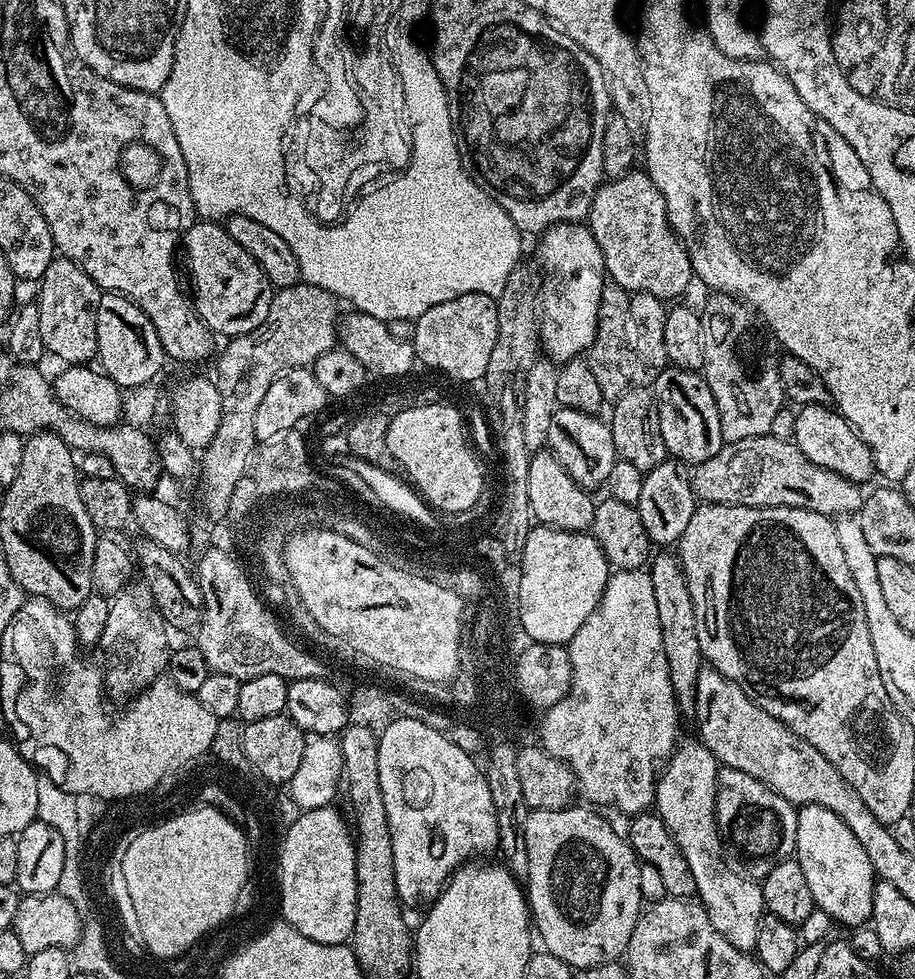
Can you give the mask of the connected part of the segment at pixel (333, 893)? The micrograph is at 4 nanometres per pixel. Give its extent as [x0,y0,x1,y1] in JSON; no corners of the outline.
[278,807,356,944]

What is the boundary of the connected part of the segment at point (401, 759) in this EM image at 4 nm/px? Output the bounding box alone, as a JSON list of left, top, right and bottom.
[378,716,500,905]

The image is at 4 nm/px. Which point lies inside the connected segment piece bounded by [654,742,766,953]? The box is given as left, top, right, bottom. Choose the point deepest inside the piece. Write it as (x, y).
(685, 799)

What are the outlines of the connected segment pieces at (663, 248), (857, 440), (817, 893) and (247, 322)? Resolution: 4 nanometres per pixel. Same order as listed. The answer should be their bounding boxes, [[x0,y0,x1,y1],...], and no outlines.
[[588,170,693,300],[794,404,877,486],[794,804,878,929],[182,218,274,338]]

